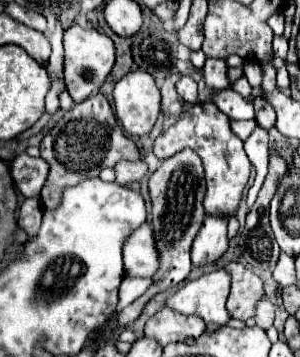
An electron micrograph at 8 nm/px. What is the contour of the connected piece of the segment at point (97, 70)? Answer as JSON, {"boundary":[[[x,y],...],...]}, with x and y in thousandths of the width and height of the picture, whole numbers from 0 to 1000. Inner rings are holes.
{"boundary":[[[243,70],[217,87],[217,244],[250,289],[277,283],[283,272],[330,255],[343,227],[377,193],[383,176],[383,126],[377,115],[330,92],[323,81],[277,81],[263,70]]]}

